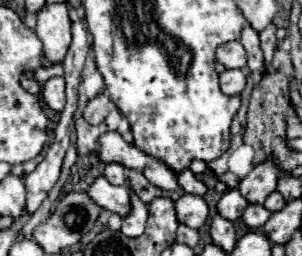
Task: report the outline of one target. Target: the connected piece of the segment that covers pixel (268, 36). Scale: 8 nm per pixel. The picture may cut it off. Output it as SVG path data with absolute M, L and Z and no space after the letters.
M271 24L267 30L263 30L261 34L261 50L265 54L265 64L269 66L271 64L271 58L275 54L275 44L277 44L277 38L275 38L275 24Z

